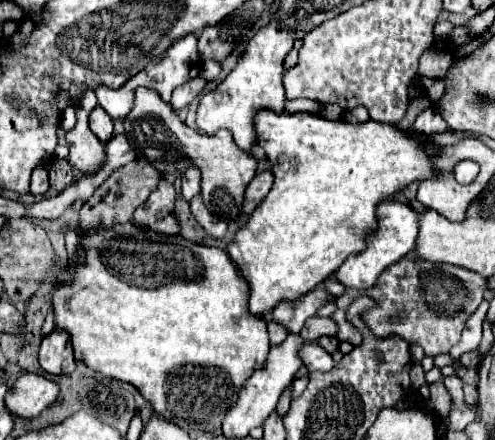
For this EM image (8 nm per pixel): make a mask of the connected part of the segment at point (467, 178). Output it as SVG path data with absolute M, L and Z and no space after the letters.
M469 159L462 160L462 162L456 166L456 170L454 170L456 180L458 180L460 184L470 184L478 173L479 165L475 161Z

